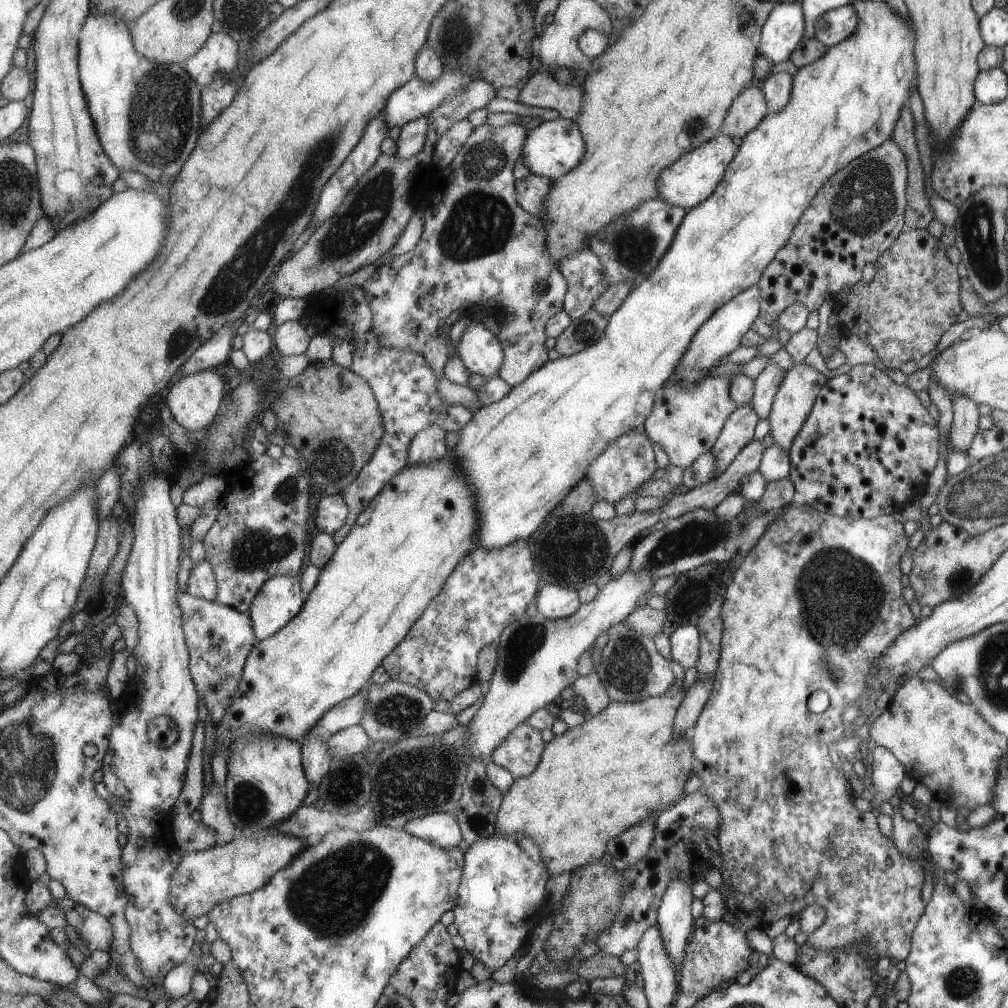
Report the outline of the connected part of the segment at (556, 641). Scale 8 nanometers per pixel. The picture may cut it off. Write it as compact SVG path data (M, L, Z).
M625 570L598 590L592 601L580 604L567 618L550 619L538 611L534 616L525 614L510 624L498 641L498 665L489 682L489 691L470 722L474 760L491 762L493 751L517 726L549 702L558 703L561 692L579 675L576 664L583 652L592 648L601 632L624 620L635 608L638 597L649 594L654 580L648 573Z

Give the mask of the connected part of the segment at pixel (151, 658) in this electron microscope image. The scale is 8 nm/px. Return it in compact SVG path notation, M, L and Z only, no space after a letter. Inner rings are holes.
M159 472L148 475L147 478L144 496L137 503L137 512L132 519L135 536L122 580L123 597L138 617L139 637L133 654L136 659L136 675L129 683L124 695L112 702L112 710L117 713L117 720L111 732L110 748L101 770L102 783L109 792L115 793L115 796L124 802L125 810L121 812L121 815L126 819L130 828L127 835L128 843L123 849L123 861L125 890L129 898L126 916L131 926L131 950L139 958L143 976L147 984L153 984L152 994L155 994L156 980L163 979L162 982L164 982L171 970L189 959L191 950L197 942L197 935L201 933L191 922L188 922L187 918L177 912L177 908L173 908L173 902L171 902L173 874L177 872L177 866L185 854L175 842L174 830L168 827L168 824L173 822L171 818L173 812L170 808L175 806L185 786L188 757L193 748L195 728L197 728L197 722L199 723L199 700L201 698L190 670L190 651L187 645L183 610L178 602L180 591L178 576L182 546L177 508L171 499L173 485L169 480L161 477ZM162 715L171 716L181 730L179 740L169 748L161 748L149 738L149 722Z

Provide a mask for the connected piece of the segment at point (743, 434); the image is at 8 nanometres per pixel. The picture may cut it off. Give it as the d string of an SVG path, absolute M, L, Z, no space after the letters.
M751 403L739 405L728 416L724 427L721 428L720 435L717 436L717 440L710 450L715 458L712 479L719 476L733 462L741 448L752 440L753 428L757 421Z

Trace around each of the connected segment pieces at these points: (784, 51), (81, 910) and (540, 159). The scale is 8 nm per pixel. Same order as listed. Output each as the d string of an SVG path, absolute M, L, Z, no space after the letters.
M800 1L778 4L761 28L756 56L763 56L771 64L783 62L803 36L804 12L801 12Z
M69 899L57 902L65 910L69 925L75 929L86 946L93 951L109 951L113 944L114 929L109 918Z
M561 116L540 123L528 132L528 138L523 149L524 163L532 169L532 172L552 181L567 174L571 168L580 162L584 155L584 139L581 136L576 121Z

